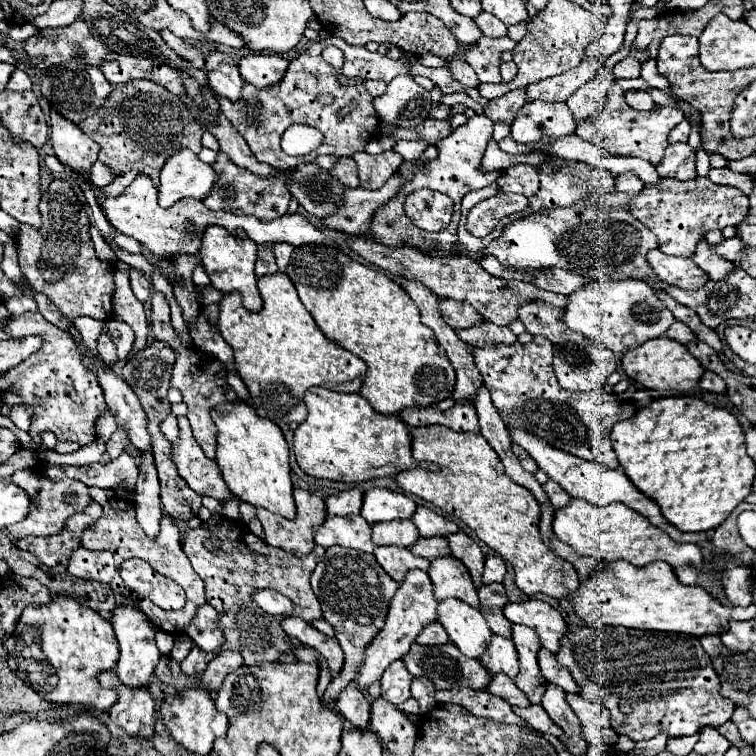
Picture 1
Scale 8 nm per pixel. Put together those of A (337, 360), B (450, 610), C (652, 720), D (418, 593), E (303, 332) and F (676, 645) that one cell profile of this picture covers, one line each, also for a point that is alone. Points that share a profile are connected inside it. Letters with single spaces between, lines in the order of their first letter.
A E
B
C F
D

